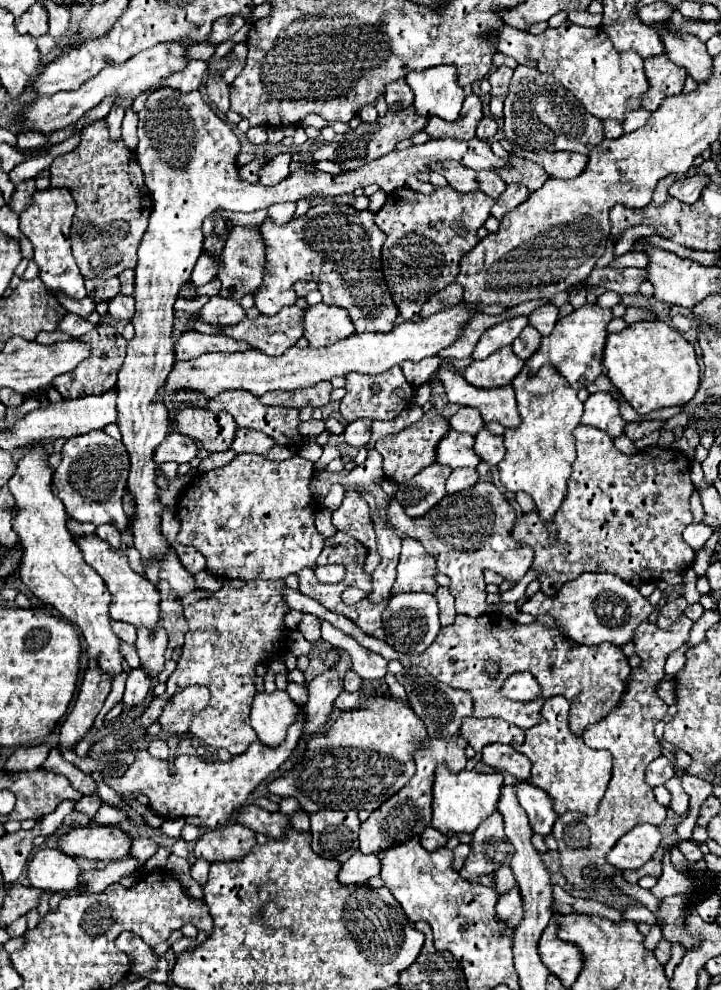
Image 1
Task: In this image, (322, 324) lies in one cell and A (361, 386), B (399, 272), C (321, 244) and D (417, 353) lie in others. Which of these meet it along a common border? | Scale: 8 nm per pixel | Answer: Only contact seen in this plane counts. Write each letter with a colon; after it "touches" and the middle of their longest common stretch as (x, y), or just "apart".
A: apart
B: apart
C: touches (345, 309)
D: touches (334, 343)

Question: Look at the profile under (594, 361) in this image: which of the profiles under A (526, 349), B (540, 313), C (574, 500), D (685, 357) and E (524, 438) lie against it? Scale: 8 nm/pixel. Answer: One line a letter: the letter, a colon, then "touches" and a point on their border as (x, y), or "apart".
A: touches (534, 351)
B: touches (552, 331)
C: apart
D: touches (602, 354)
E: touches (555, 371)

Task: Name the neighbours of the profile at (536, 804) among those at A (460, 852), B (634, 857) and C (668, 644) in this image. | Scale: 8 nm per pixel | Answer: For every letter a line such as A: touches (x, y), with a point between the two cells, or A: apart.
A: apart
B: apart
C: touches (553, 824)

